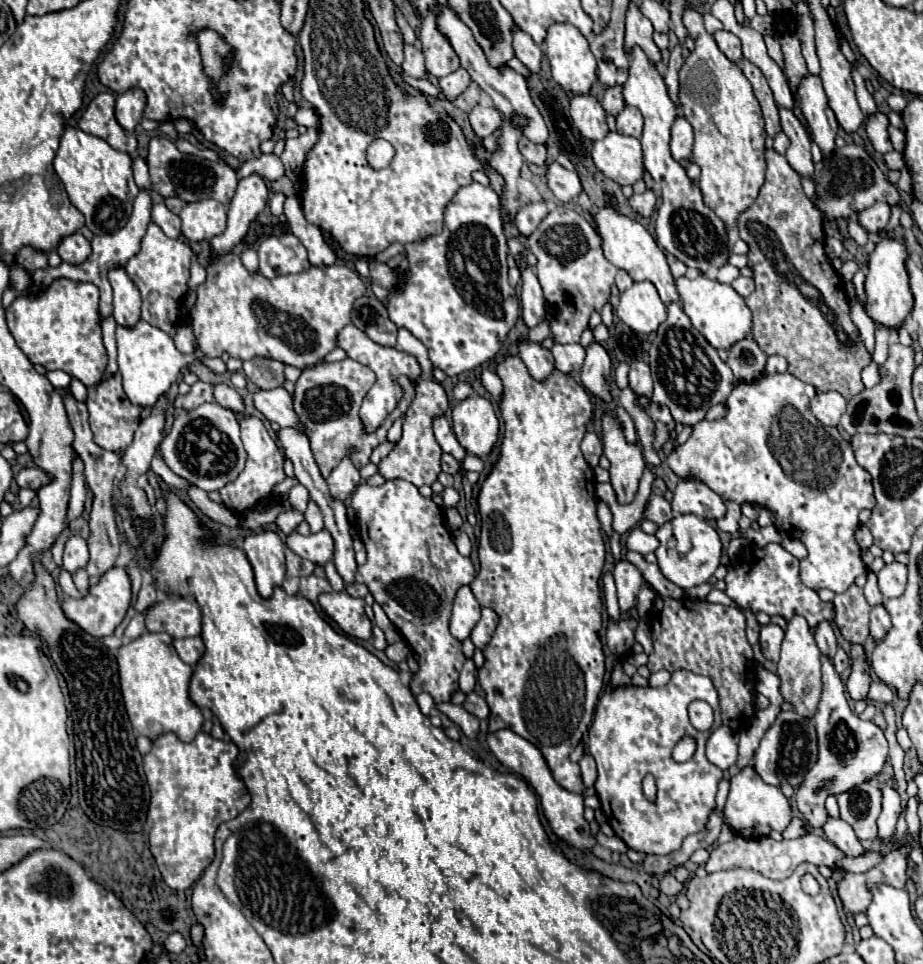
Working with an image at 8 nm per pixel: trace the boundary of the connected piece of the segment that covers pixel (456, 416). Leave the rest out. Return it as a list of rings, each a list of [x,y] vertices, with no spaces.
[[[472,396],[452,410],[452,430],[468,454],[484,458],[498,440],[500,424],[492,404],[486,398]]]

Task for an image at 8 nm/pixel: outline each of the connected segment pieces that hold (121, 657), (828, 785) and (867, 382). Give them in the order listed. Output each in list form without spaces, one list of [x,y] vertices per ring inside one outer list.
[[[144,632],[140,638],[122,644],[116,660],[124,706],[134,730],[150,740],[174,732],[182,742],[192,742],[202,728],[202,712],[188,698],[192,666],[178,658],[172,648],[172,638],[164,632]]]
[[[822,654],[822,696],[814,714],[816,730],[818,730],[818,762],[808,772],[808,778],[802,782],[802,786],[796,792],[796,802],[800,812],[806,816],[808,824],[812,828],[822,828],[824,818],[828,818],[828,812],[824,808],[824,800],[828,794],[840,794],[844,790],[850,790],[852,786],[858,786],[866,782],[870,776],[876,776],[886,758],[888,758],[888,742],[884,738],[884,732],[874,722],[860,720],[850,708],[844,698],[844,684],[840,682],[838,672],[832,666],[832,660]]]
[[[870,364],[870,366],[866,366],[864,370],[862,370],[862,382],[864,382],[864,386],[866,388],[872,388],[874,384],[878,384],[880,382],[880,374],[878,374],[878,364]]]

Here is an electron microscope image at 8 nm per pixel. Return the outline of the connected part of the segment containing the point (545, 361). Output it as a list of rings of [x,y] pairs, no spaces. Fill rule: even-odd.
[[[520,340],[518,342],[518,356],[526,364],[530,376],[536,380],[544,380],[554,370],[552,352],[542,348],[538,342]]]

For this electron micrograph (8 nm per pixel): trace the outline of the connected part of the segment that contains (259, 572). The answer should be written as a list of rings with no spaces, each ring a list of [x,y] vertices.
[[[256,532],[244,538],[244,552],[254,568],[254,578],[260,596],[268,598],[274,586],[282,586],[286,564],[284,564],[284,542],[272,532]]]

